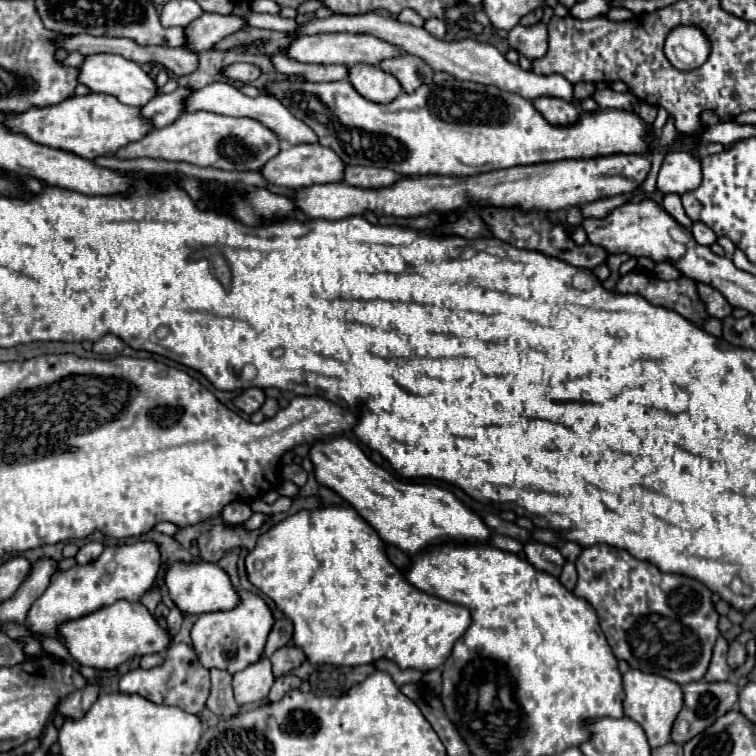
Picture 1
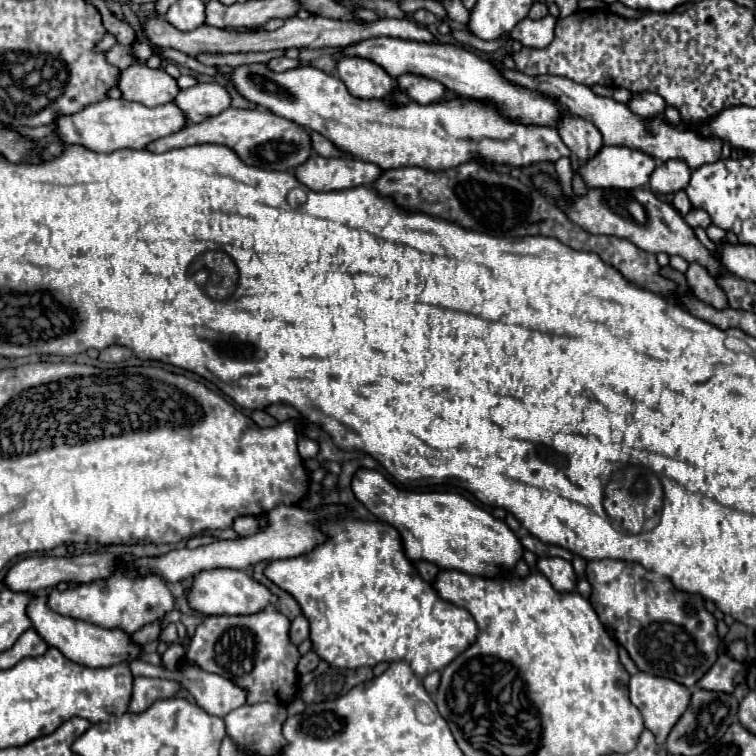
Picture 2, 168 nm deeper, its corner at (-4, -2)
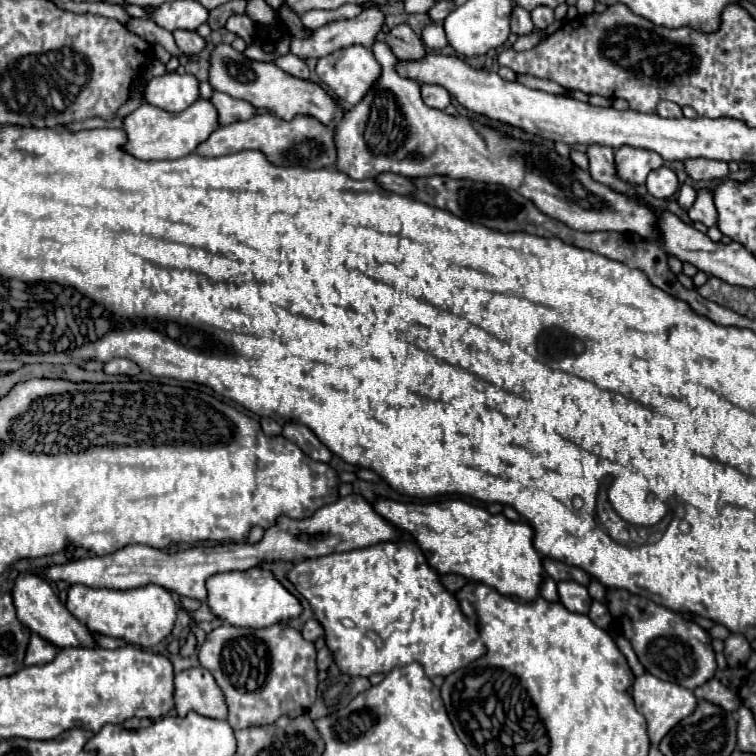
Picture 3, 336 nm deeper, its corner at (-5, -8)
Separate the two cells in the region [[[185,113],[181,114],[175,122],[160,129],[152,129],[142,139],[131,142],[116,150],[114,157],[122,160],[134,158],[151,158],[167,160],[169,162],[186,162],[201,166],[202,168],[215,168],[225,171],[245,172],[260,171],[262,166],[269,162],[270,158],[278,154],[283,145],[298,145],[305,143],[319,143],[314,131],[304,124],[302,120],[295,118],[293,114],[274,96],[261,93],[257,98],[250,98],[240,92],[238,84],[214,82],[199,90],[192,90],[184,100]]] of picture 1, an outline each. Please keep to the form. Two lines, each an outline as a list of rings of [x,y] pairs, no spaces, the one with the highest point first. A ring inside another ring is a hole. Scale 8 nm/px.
[[[214,82],[208,84],[199,90],[192,90],[184,100],[185,113],[193,113],[199,111],[215,112],[225,116],[247,117],[258,120],[262,125],[266,126],[277,134],[283,145],[298,145],[305,143],[319,143],[314,131],[304,124],[302,120],[295,118],[293,114],[274,96],[268,93],[261,93],[257,98],[250,98],[240,92],[238,84],[224,82]]]
[[[215,112],[183,113],[175,122],[160,129],[152,129],[142,139],[116,150],[114,157],[122,160],[151,158],[169,162],[186,162],[202,168],[225,171],[260,171],[270,158],[283,148],[277,134],[258,120],[247,117],[225,116]]]

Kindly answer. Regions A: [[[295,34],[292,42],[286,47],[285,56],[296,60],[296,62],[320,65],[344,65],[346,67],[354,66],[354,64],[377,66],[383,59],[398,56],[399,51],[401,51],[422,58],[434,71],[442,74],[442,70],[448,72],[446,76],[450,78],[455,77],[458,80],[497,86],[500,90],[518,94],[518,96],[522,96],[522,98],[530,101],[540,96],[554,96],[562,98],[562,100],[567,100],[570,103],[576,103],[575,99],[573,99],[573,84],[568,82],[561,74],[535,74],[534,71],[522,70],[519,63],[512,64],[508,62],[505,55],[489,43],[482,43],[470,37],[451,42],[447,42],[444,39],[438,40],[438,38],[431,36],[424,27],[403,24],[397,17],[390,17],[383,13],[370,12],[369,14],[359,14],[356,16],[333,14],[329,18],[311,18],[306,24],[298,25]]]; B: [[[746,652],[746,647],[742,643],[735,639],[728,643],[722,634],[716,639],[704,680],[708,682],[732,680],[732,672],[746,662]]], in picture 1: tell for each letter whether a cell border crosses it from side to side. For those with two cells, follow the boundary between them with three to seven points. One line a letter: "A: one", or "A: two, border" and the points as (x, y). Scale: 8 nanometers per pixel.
A: two, border (295, 35), (322, 32), (371, 33), (392, 43), (399, 50)
B: two, border (729, 643), (726, 660), (727, 666), (732, 671)

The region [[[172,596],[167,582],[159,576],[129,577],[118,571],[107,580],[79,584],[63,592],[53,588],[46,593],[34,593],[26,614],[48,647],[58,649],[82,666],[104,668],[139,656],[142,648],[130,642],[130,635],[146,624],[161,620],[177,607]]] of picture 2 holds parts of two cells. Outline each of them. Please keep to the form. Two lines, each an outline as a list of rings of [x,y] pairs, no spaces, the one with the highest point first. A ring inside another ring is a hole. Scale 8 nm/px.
[[[119,571],[107,580],[79,584],[76,588],[67,588],[63,592],[53,588],[46,595],[50,609],[63,616],[84,620],[101,628],[119,628],[128,635],[134,634],[146,624],[161,620],[177,607],[177,601],[172,597],[167,582],[159,576],[129,577]]]
[[[34,593],[26,606],[26,614],[32,623],[32,627],[39,636],[48,643],[48,647],[54,647],[64,654],[66,658],[89,666],[89,668],[104,668],[118,664],[122,660],[135,659],[139,656],[142,648],[130,642],[130,635],[122,629],[107,629],[95,626],[77,618],[63,616],[48,605],[46,593]]]

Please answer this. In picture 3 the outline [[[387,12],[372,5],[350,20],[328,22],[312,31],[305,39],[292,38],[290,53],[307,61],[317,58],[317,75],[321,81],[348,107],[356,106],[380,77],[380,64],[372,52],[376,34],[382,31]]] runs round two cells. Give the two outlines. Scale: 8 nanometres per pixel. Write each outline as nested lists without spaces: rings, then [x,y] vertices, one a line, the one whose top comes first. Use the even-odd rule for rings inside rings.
[[[372,5],[365,8],[359,16],[350,20],[337,20],[328,22],[312,31],[305,39],[292,38],[290,45],[290,53],[296,54],[299,58],[307,61],[307,58],[324,58],[336,50],[341,48],[348,48],[354,44],[365,46],[365,48],[372,49],[373,43],[375,43],[376,34],[382,31],[382,27],[385,24],[385,17],[387,12],[383,8]]]
[[[354,44],[318,59],[316,71],[321,81],[336,95],[336,98],[340,99],[344,105],[352,107],[359,104],[364,95],[376,84],[381,69],[372,49]]]

